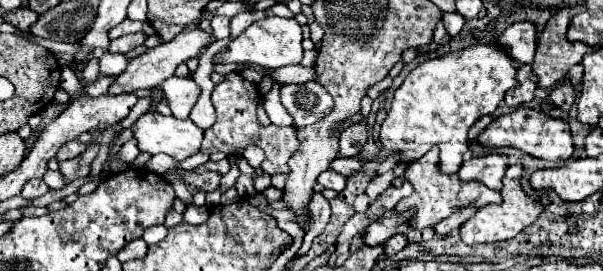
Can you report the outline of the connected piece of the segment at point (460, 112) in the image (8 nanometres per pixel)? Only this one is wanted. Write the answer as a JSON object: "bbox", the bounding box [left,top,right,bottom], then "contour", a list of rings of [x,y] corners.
{"bbox":[376,21,536,175],"contour":[[[528,21],[524,23],[514,23],[510,25],[496,41],[496,45],[472,45],[462,51],[454,51],[442,57],[426,59],[422,65],[418,65],[406,79],[404,83],[396,89],[392,107],[380,127],[380,151],[376,153],[378,159],[384,159],[392,153],[400,157],[404,163],[418,161],[424,153],[430,151],[430,147],[438,145],[440,149],[440,171],[444,175],[452,175],[460,169],[464,161],[464,153],[468,151],[468,129],[482,117],[482,115],[492,115],[498,103],[504,99],[508,89],[514,89],[518,85],[516,77],[516,65],[530,65],[534,59],[536,51],[536,27]]]}

